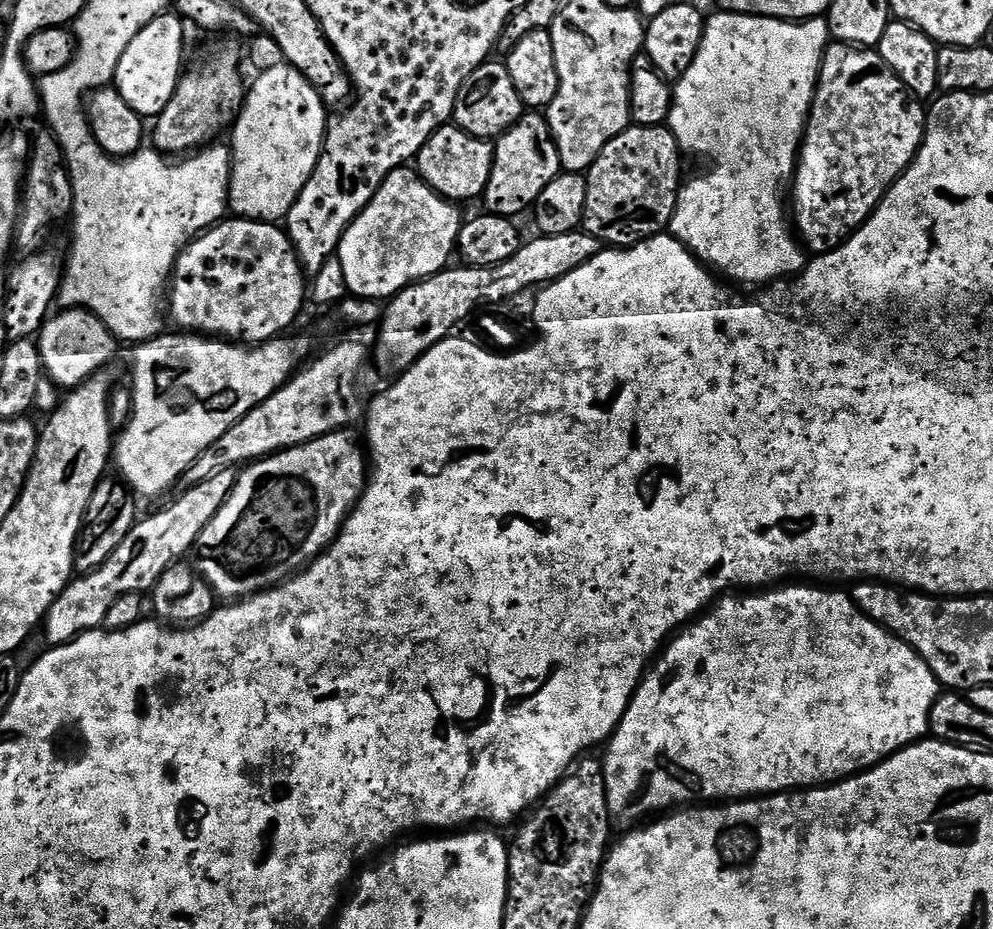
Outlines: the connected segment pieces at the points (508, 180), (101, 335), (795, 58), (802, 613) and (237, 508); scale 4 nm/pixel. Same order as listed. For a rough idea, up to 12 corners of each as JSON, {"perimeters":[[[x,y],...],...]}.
{"perimeters":[[[547,119],[495,141],[482,204],[516,218],[561,171]],[[85,308],[48,316],[40,367],[71,390],[115,354],[107,326]],[[716,10],[666,126],[708,172],[670,232],[804,270],[788,203],[830,25]],[[847,591],[725,594],[607,741],[608,813],[835,784],[942,685]],[[347,431],[245,467],[196,539],[224,602],[291,580],[368,483]]]}

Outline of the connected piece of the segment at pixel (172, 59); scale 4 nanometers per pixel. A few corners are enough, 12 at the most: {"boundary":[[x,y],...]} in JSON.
{"boundary":[[164,12],[122,53],[114,87],[160,116],[185,67],[185,21]]}

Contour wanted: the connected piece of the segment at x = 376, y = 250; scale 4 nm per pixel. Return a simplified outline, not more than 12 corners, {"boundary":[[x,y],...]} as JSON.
{"boundary":[[394,170],[342,234],[353,297],[449,267],[462,215]]}

